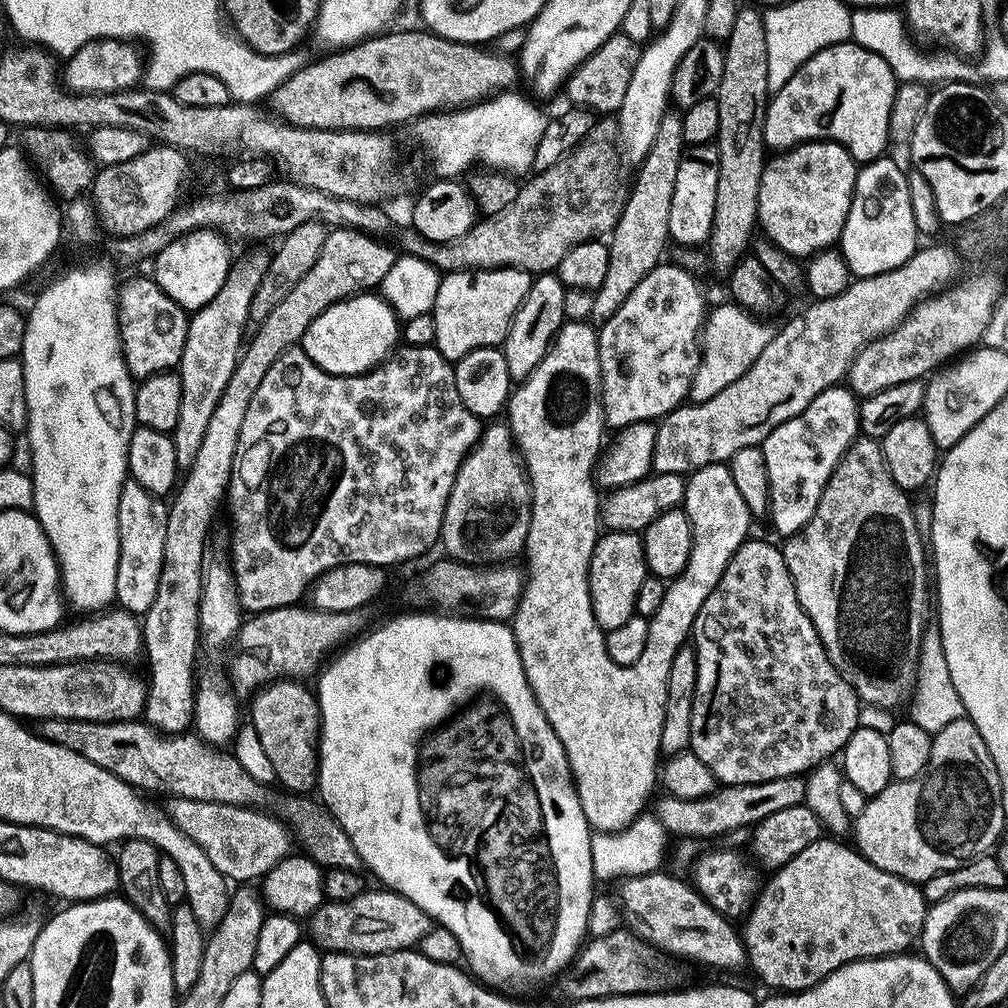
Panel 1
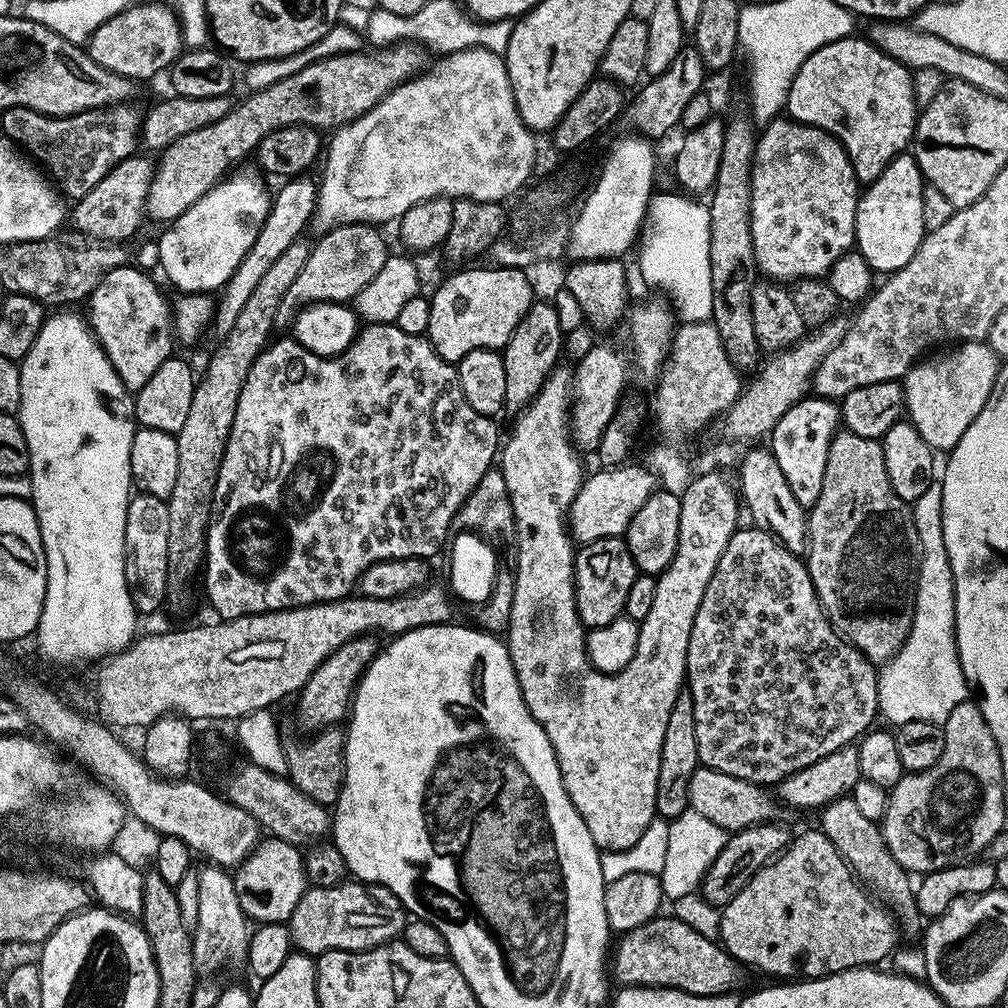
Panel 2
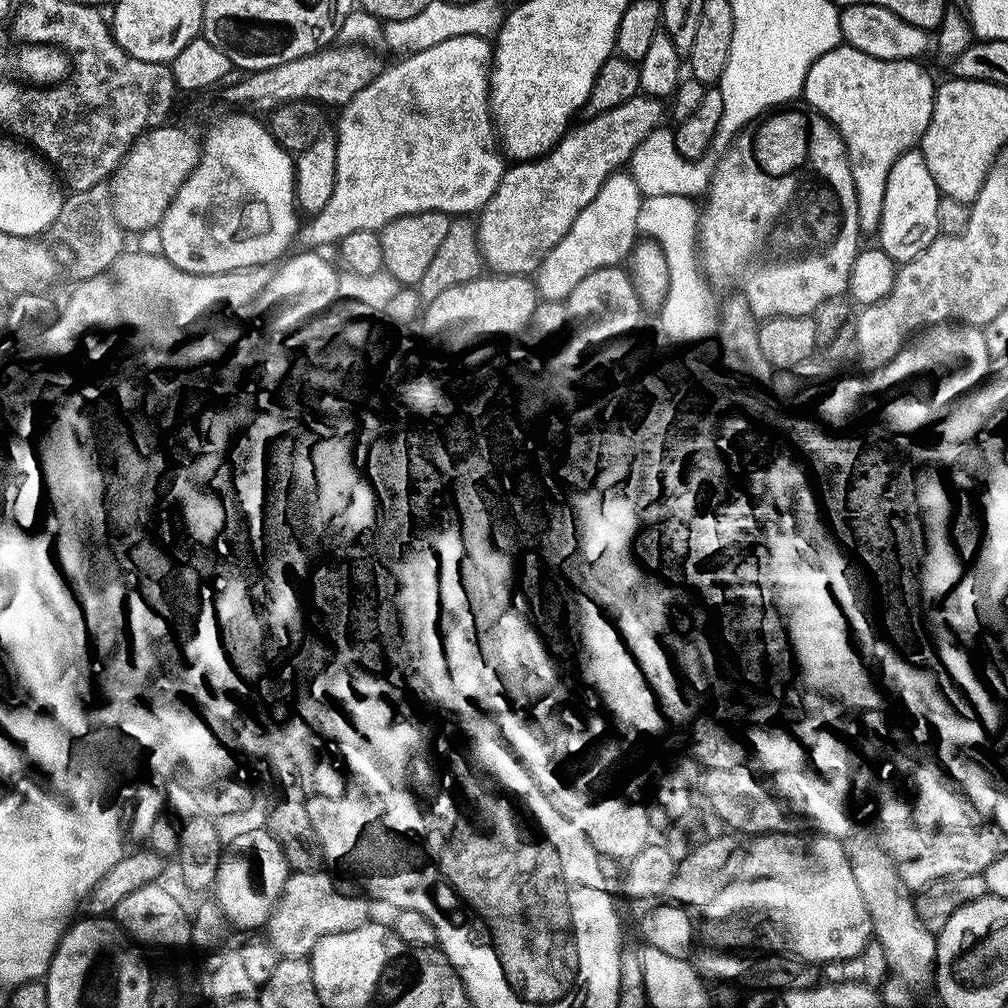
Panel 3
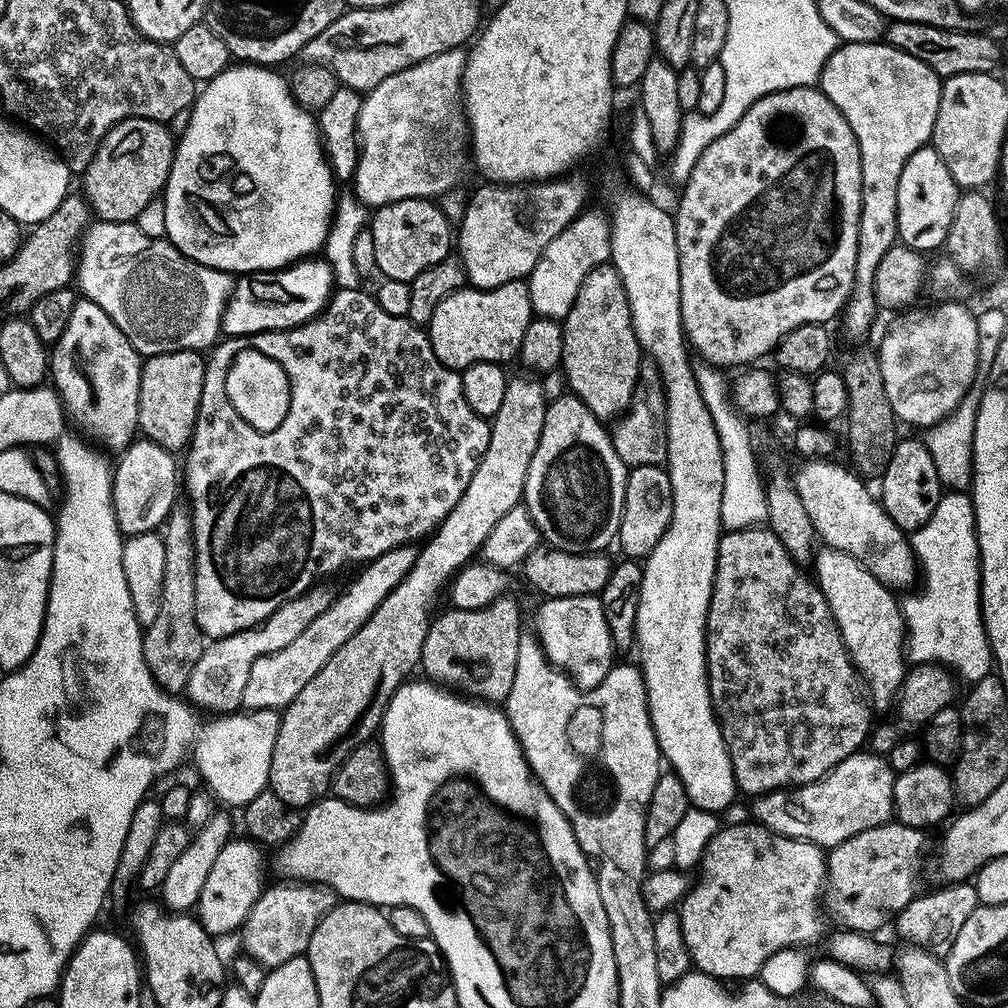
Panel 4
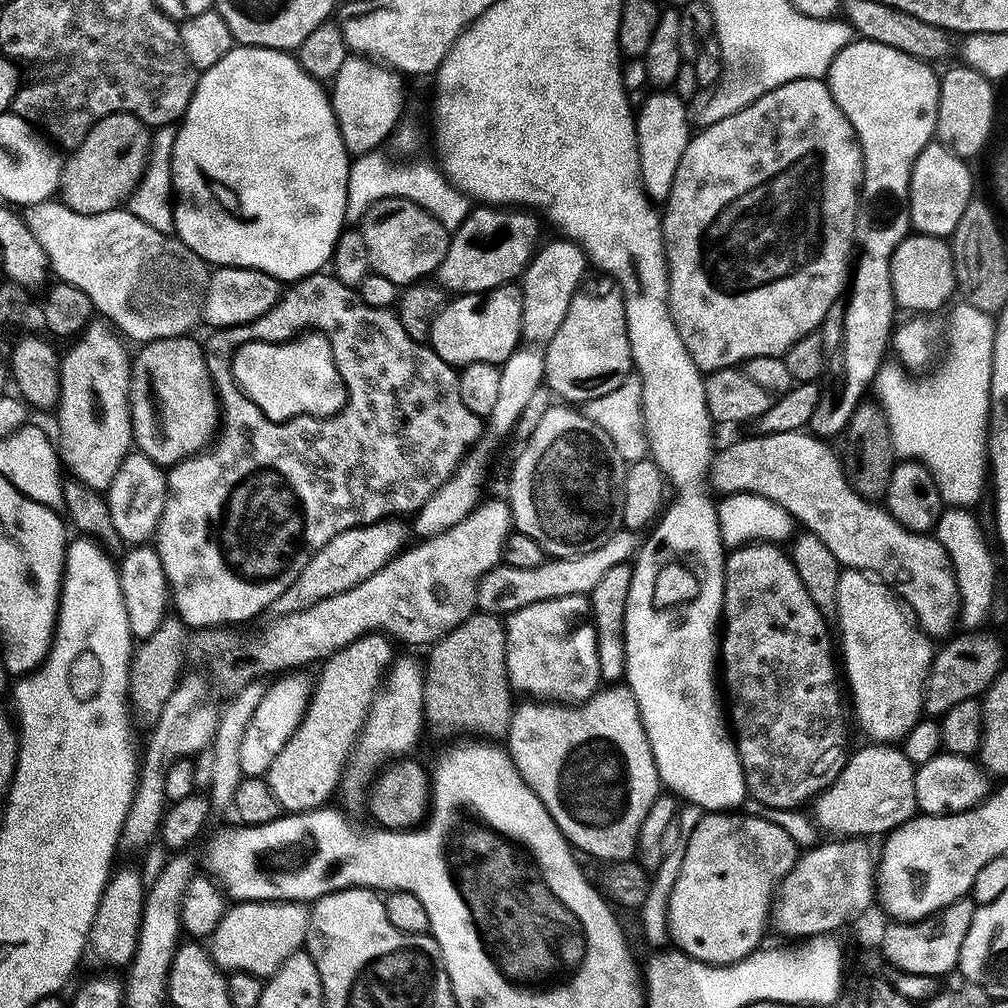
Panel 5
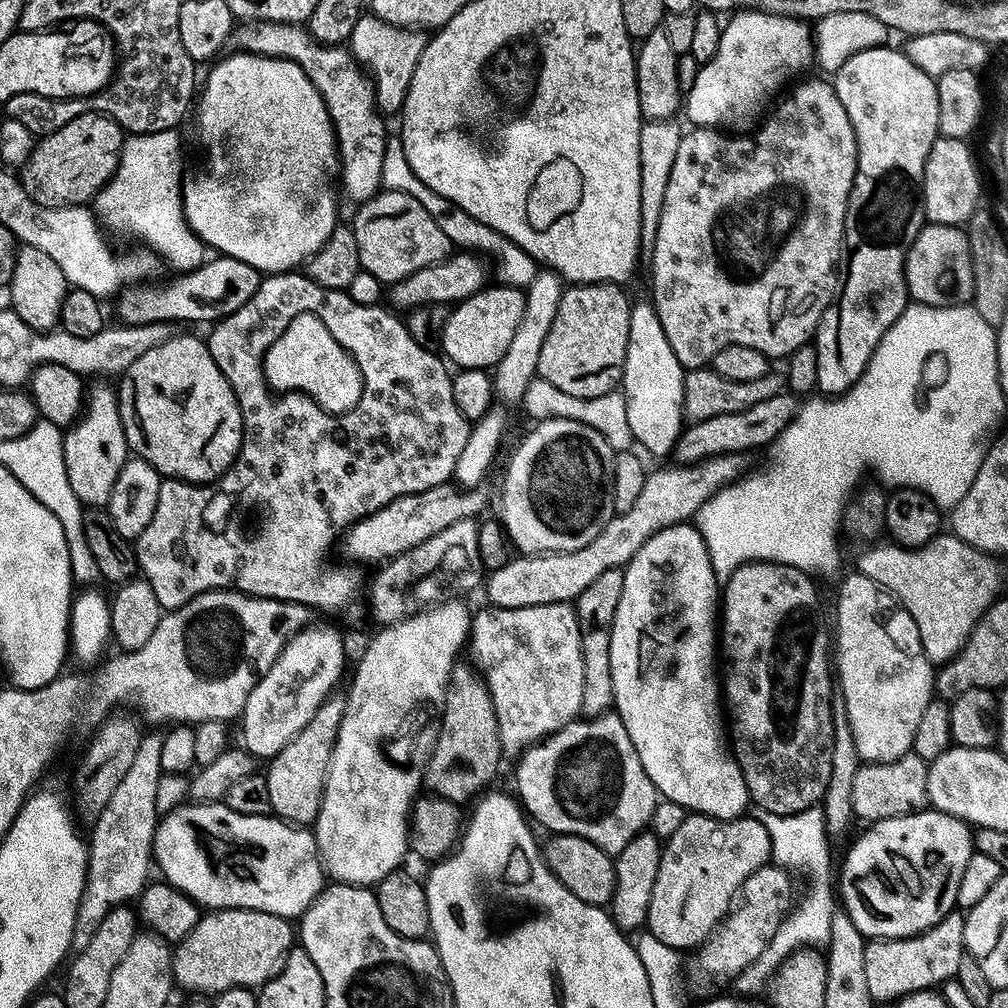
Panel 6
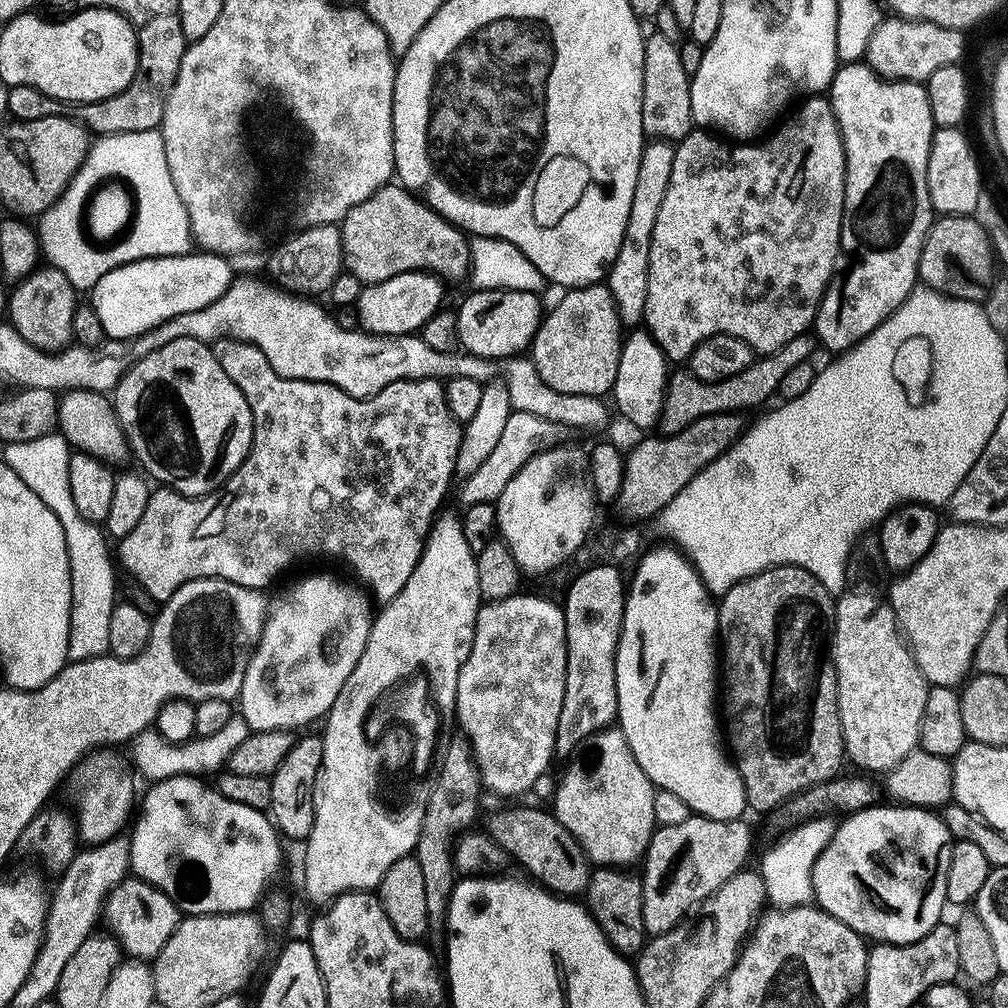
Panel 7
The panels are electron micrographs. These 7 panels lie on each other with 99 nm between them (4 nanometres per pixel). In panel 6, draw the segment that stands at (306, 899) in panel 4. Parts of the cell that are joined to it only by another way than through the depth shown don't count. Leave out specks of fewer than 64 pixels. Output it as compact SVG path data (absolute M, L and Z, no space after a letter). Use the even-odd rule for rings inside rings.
M221 908L208 910L201 915L200 920L175 945L172 954L172 978L177 985L180 984L192 994L215 994L225 992L231 988L259 989L266 981L271 980L279 972L288 953L294 947L294 928L283 916L255 912L249 908Z

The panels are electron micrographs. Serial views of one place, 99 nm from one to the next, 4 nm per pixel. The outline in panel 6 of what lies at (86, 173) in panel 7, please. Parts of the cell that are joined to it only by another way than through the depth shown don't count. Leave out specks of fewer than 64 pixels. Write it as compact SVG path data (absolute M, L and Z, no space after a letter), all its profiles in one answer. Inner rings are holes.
M173 130L145 136L129 135L120 151L116 172L96 196L94 215L109 233L121 232L124 236L145 240L148 243L145 245L151 251L167 263L169 260L176 267L175 271L183 274L201 268L206 263L206 245L192 233L184 217L178 133Z

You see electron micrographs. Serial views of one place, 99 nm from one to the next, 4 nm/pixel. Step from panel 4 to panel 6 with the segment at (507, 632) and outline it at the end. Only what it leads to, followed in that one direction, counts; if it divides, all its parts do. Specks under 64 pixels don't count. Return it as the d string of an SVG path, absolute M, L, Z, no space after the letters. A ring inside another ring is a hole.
M460 662L452 669L452 677L444 689L440 733L423 765L427 791L461 806L467 805L467 800L475 801L489 787L487 784L495 778L502 761L498 722L490 690L483 675L471 663L468 664Z

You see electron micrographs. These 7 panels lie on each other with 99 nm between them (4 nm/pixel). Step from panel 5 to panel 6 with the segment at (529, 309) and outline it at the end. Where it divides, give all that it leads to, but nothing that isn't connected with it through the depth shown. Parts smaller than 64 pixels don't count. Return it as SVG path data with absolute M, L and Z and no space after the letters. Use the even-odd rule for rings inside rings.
M551 270L537 271L534 282L528 284L524 292L522 322L518 322L518 330L514 330L514 338L504 357L496 363L491 377L495 395L499 399L501 396L504 400L523 401L530 382L537 379L538 354L542 354L542 342L546 342L546 334L550 334L550 326L554 322L554 314L564 289L561 276Z

